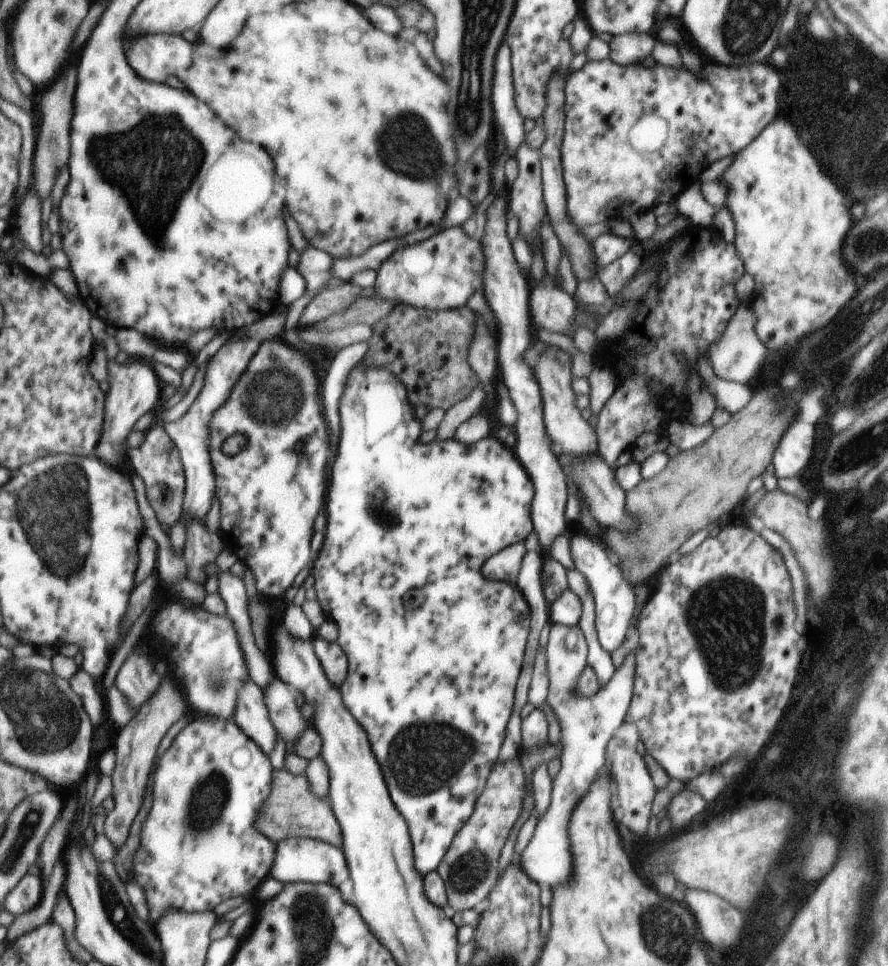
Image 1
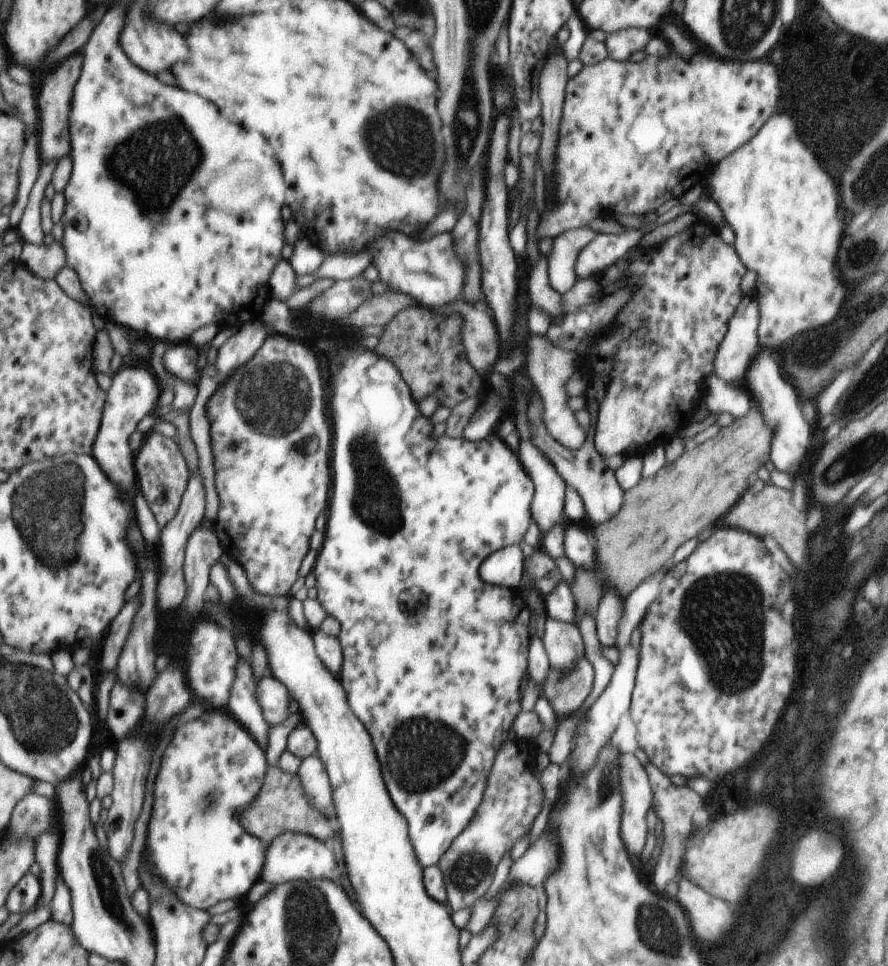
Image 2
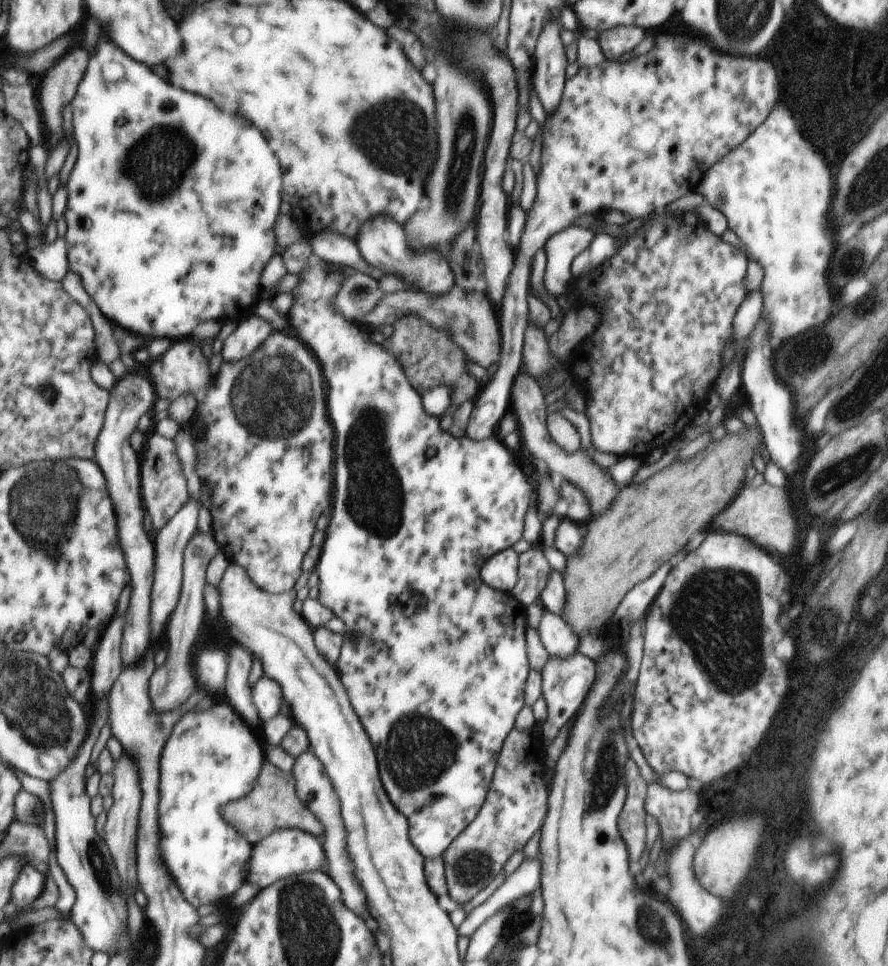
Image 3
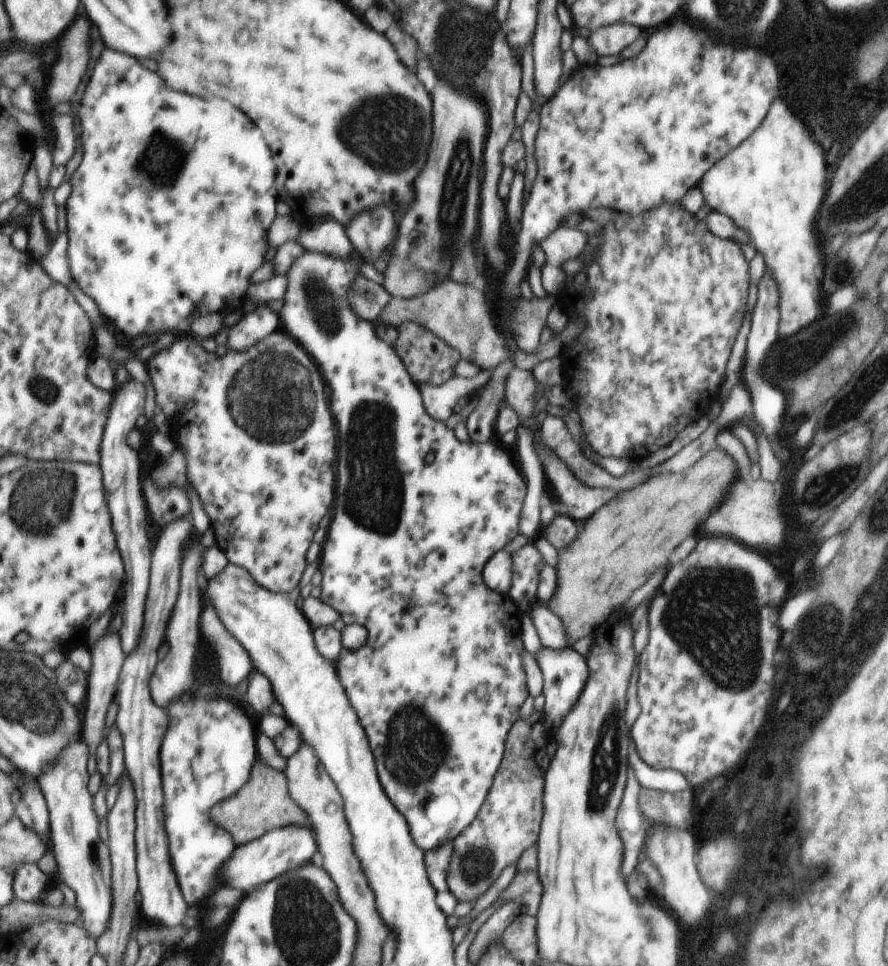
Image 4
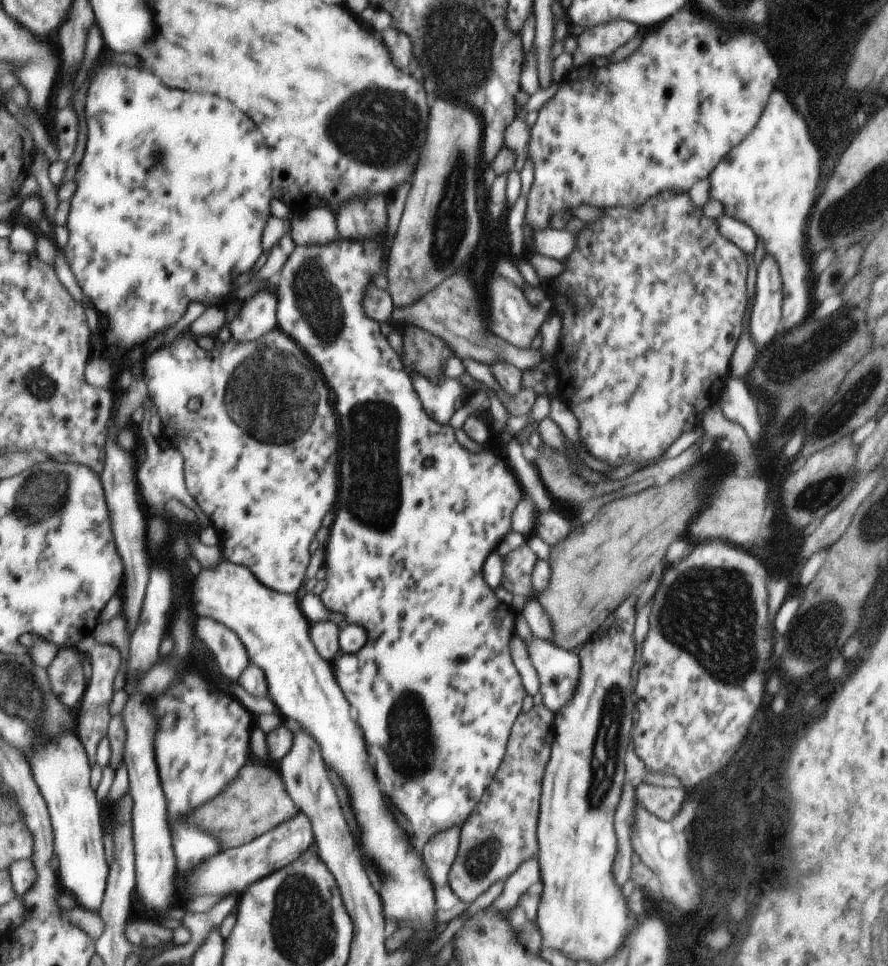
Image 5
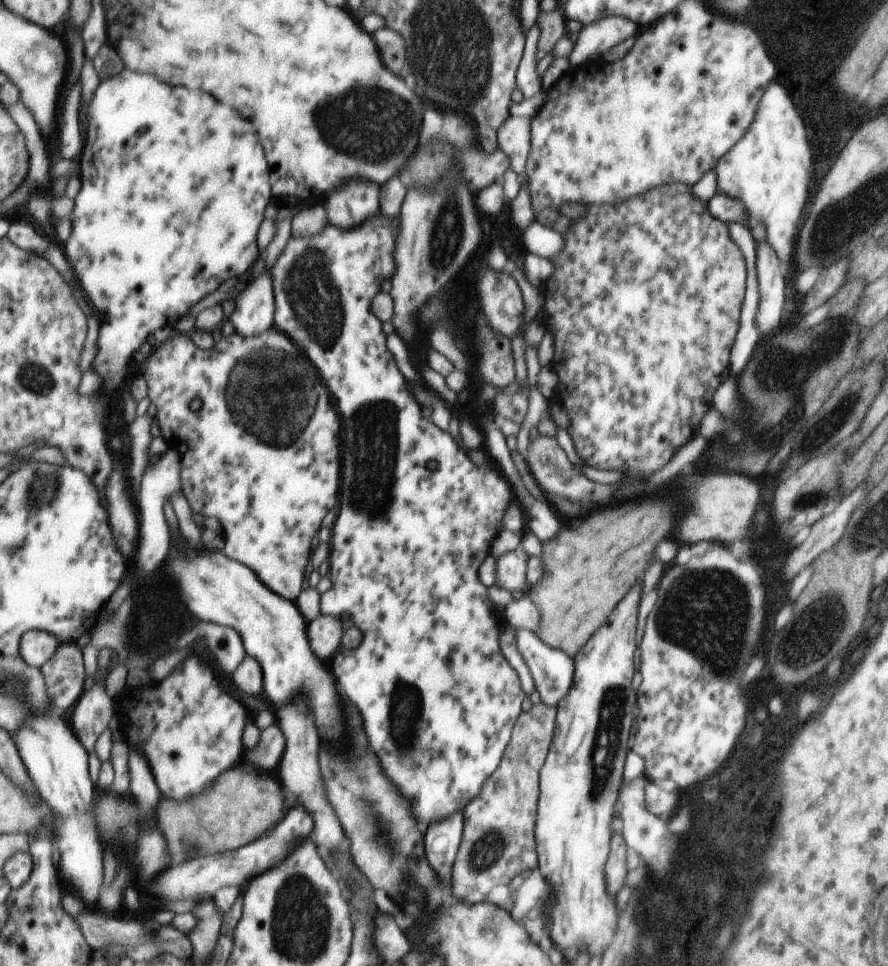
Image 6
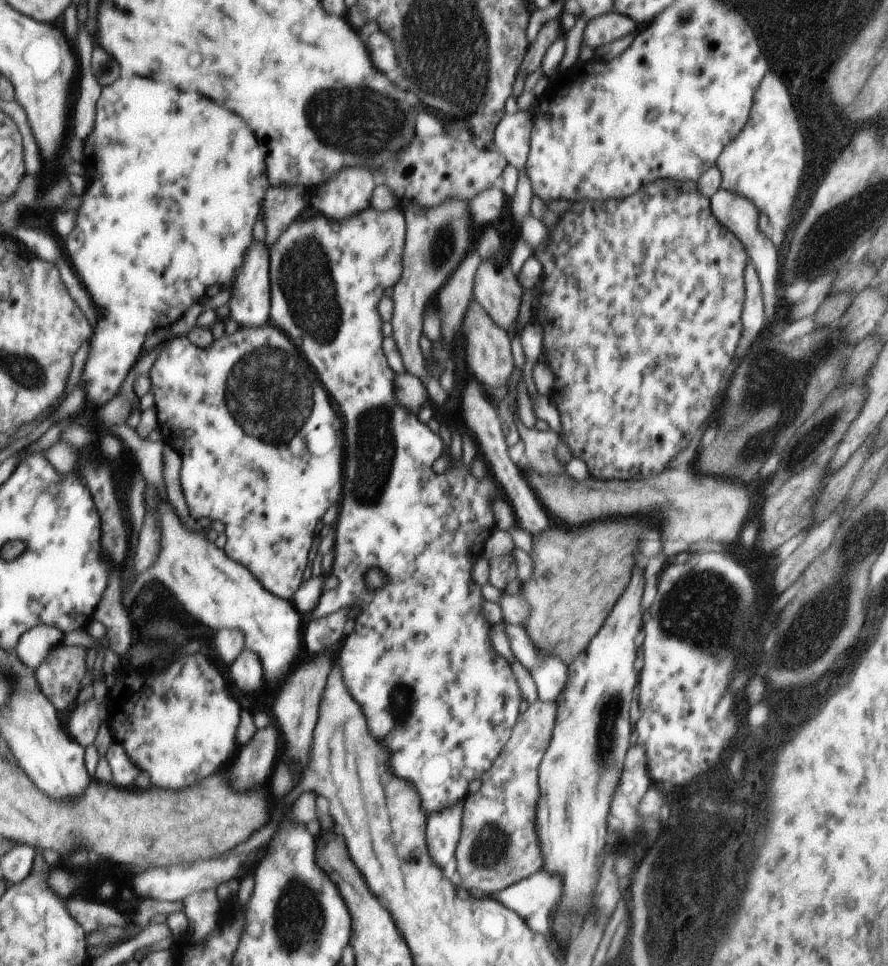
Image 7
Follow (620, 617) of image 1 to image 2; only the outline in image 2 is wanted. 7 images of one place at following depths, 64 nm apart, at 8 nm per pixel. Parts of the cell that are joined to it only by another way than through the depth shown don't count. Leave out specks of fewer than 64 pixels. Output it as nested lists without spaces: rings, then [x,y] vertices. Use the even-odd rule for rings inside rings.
[[[567,526],[563,530],[563,554],[571,560],[573,566],[591,568],[593,566],[593,538],[589,528],[579,526]],[[609,590],[609,594],[605,594],[605,606],[601,606],[601,614],[595,616],[597,639],[602,646],[615,646],[619,614],[621,614],[621,600],[613,590]]]

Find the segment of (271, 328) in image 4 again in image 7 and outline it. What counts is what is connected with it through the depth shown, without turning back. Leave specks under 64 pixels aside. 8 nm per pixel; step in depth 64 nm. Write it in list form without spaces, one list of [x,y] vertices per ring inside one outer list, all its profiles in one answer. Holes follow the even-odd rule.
[[[255,239],[249,247],[249,252],[245,256],[243,268],[237,272],[235,288],[233,288],[233,298],[231,302],[231,312],[233,318],[243,324],[243,326],[262,327],[270,322],[270,310],[272,299],[272,284],[270,281],[270,248],[263,241]]]

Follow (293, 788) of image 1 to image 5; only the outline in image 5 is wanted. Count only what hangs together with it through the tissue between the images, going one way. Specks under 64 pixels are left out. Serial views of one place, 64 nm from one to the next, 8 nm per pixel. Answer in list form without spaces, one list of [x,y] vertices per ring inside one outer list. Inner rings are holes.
[[[249,762],[243,774],[233,780],[219,798],[213,798],[213,802],[207,802],[191,814],[191,824],[195,822],[203,830],[217,836],[223,842],[223,848],[235,848],[253,842],[257,836],[263,836],[281,822],[293,818],[297,812],[299,808],[287,794],[281,776],[261,762]]]

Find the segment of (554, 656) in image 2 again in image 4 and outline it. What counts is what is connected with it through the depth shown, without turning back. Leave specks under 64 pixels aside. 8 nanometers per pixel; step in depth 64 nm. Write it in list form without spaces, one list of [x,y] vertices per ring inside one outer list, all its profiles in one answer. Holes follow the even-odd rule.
[[[534,601],[529,604],[531,614],[529,619],[541,645],[549,650],[565,650],[565,648],[571,648],[571,644],[567,642],[567,636],[565,636],[565,630],[563,630],[563,622],[549,610],[545,604],[538,601]]]

